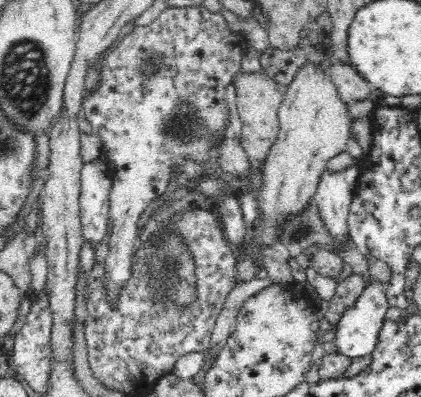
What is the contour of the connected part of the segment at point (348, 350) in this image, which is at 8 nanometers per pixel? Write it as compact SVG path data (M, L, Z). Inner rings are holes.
M372 278L370 283L365 283L362 293L354 301L354 305L348 308L340 317L335 331L334 342L338 347L338 353L350 358L360 358L375 351L378 343L378 335L382 325L386 323L386 313L390 309L390 304L385 292L385 285Z

